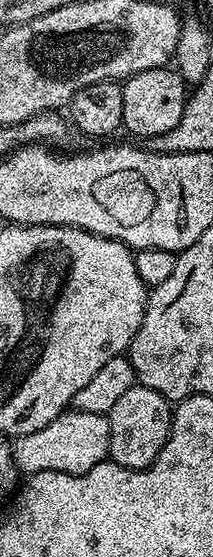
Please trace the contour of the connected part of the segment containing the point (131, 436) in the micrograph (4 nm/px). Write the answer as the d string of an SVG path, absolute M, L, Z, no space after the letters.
M137 382L106 414L109 422L109 450L111 463L123 468L149 468L166 446L172 429L173 405L162 394Z

